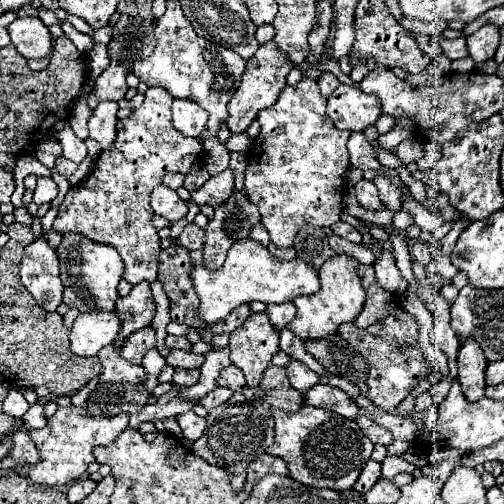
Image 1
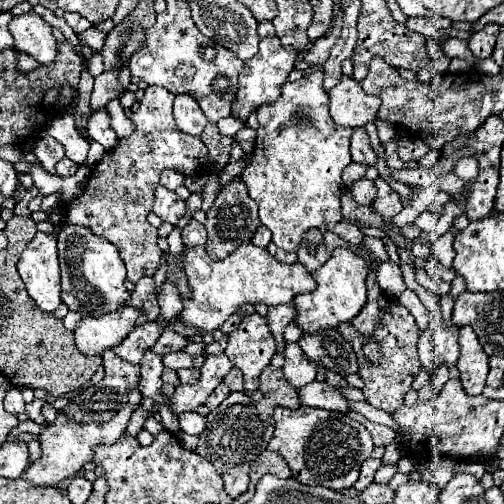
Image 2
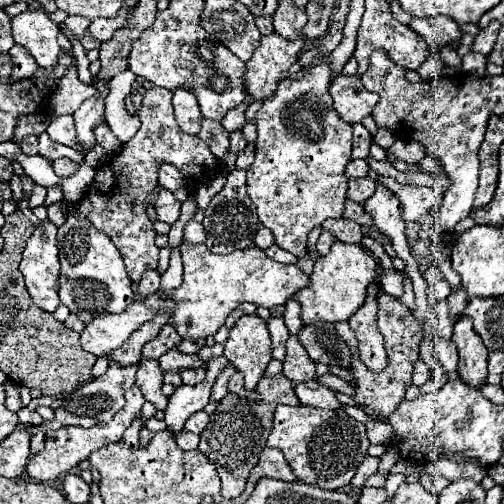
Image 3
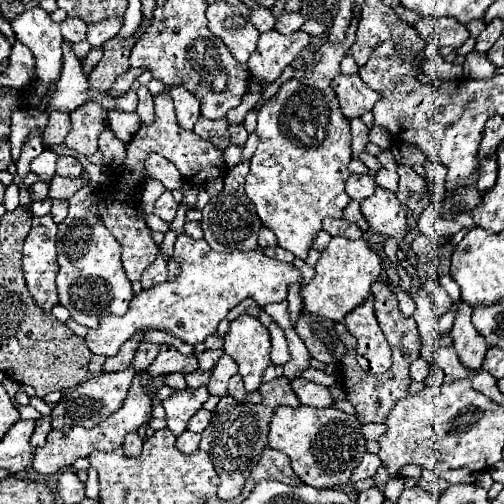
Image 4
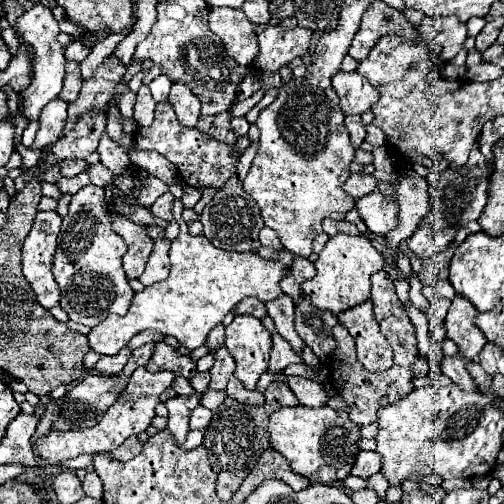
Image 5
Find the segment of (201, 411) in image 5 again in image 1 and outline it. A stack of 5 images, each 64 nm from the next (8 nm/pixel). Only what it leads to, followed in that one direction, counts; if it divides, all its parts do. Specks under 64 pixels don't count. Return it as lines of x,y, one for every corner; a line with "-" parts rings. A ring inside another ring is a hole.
192,410
186,412
186,414
180,414
180,416
178,416
178,424
180,424
184,436
186,436
188,440
192,440
192,442
198,440
198,438
202,436
204,428
206,428
206,420
200,418
200,416
196,416

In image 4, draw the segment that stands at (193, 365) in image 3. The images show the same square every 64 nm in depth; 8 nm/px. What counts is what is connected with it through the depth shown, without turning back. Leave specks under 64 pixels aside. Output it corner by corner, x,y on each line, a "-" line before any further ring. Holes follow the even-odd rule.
162,344
156,360
146,368
146,372
152,376
158,376
158,374
172,374
172,372
188,374
188,372
194,372
197,369
198,360
196,360
196,356
182,356
174,346

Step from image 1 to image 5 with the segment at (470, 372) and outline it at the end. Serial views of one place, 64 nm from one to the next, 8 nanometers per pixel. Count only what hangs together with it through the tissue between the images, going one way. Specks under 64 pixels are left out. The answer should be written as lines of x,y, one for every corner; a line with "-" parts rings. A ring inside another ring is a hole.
456,294
452,298
450,310
446,314
448,338
458,344
460,354
468,360
476,360
478,352
486,344
484,334
476,328
476,322
474,322
476,316
478,316
478,310
472,308
472,304
464,300
464,296

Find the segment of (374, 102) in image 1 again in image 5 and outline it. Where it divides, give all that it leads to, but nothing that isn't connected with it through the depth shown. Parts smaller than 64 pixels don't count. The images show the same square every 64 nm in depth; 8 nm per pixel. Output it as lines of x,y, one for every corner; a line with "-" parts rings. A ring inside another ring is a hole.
336,72
332,76
332,88
340,98
344,114
362,114
378,100
378,90
358,72

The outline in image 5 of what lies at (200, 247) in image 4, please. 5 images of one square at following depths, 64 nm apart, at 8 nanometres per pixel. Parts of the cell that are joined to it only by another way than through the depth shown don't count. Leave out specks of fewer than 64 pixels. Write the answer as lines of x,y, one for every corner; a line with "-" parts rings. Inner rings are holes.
175,199
172,206
173,218
178,222
180,226
180,234
178,238
172,240
170,244
170,274
166,280
162,282
156,282
152,286
146,286
142,292
136,292
132,302
130,302
130,308
128,308
128,314
126,316
108,316
104,318
98,326
94,326
88,334
88,342
90,342
90,348
96,350
98,354
106,354
106,356
112,356
116,354
118,350
122,350
128,340
144,330
156,330
160,334
170,334
174,338
178,338
178,342
182,346
186,346
188,350
194,350
198,346
202,346
206,342
206,336
210,334
210,330
214,326
218,326
224,316
246,296
254,296
262,302
268,302
268,300
274,300
276,296
282,294
280,290
280,278
286,274
286,268
276,262
276,260
264,260
260,258
256,252
230,252
230,250
220,250
216,246
212,246
204,236
192,236
188,234
188,227
186,221
182,218
182,212
184,210
183,204
180,199

